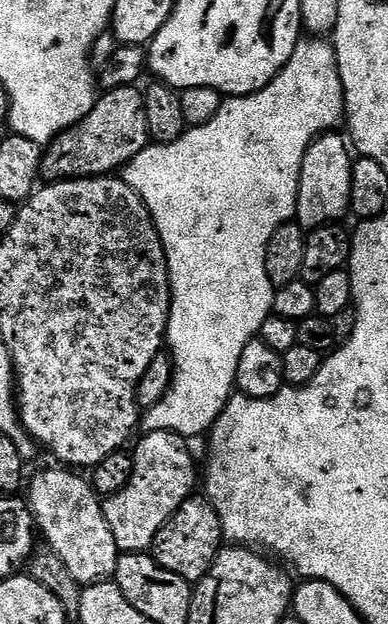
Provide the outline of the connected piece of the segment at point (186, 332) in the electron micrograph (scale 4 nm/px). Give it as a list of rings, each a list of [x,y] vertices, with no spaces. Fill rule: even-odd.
[[[307,36],[299,41],[293,56],[285,64],[285,68],[271,81],[269,92],[258,94],[246,94],[240,98],[228,97],[217,116],[209,120],[204,126],[193,126],[183,133],[178,142],[166,144],[148,144],[133,160],[129,166],[124,166],[121,177],[137,196],[145,204],[145,208],[151,213],[153,224],[159,233],[159,239],[163,245],[163,251],[167,257],[167,274],[171,278],[171,311],[167,321],[167,337],[165,339],[166,349],[169,351],[171,365],[171,383],[165,392],[165,396],[157,404],[146,407],[141,414],[141,426],[146,433],[173,432],[180,434],[182,438],[194,440],[208,433],[211,427],[221,416],[221,412],[229,404],[236,389],[237,363],[241,361],[241,352],[245,352],[245,344],[259,337],[261,324],[273,313],[271,305],[276,287],[271,285],[269,276],[265,272],[265,248],[269,244],[269,236],[277,232],[279,226],[292,221],[297,208],[297,188],[301,176],[301,164],[305,160],[305,152],[311,147],[312,142],[319,137],[336,129],[335,126],[344,121],[345,111],[343,109],[343,85],[341,84],[341,72],[335,59],[335,47],[330,41],[319,36]]]

